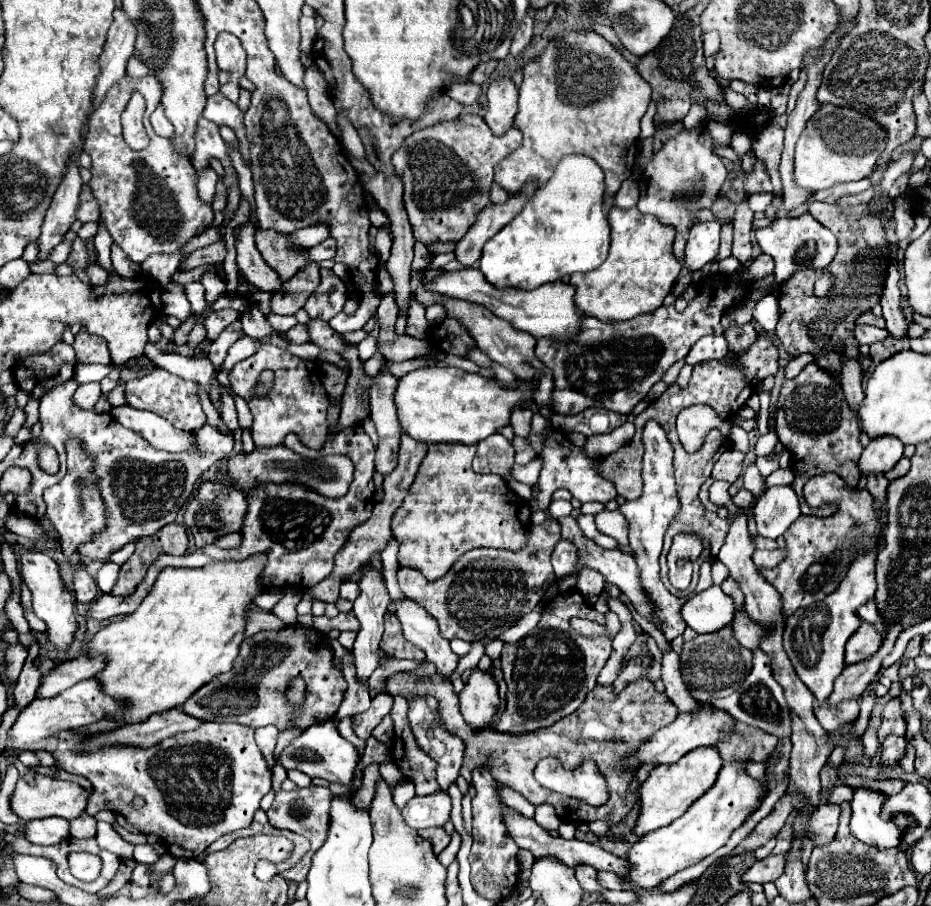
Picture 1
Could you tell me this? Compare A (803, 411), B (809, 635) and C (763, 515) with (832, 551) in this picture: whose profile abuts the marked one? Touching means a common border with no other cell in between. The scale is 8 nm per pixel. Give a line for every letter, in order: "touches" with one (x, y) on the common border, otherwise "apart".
A: touches (816, 505)
B: touches (836, 587)
C: touches (790, 526)

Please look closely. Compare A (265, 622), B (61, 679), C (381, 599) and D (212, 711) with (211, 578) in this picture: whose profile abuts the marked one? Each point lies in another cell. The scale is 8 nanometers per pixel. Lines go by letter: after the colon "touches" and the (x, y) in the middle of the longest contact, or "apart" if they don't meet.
A: touches (246, 622)
B: touches (100, 658)
C: apart
D: touches (196, 691)

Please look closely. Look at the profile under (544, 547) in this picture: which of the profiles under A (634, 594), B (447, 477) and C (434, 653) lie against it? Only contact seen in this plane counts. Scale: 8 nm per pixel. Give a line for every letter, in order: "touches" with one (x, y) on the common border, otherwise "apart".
A: touches (559, 528)
B: touches (464, 553)
C: touches (431, 615)

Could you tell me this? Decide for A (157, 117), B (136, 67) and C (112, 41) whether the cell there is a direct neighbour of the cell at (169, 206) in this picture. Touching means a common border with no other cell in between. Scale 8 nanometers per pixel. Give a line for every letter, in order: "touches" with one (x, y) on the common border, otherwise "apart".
A: touches (153, 128)
B: touches (138, 77)
C: touches (107, 90)

